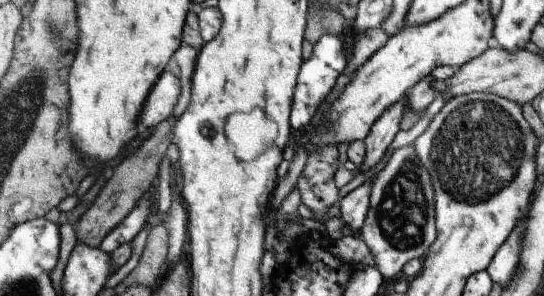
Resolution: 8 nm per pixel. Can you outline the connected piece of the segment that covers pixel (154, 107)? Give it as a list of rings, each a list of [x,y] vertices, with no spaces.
[[[163,72],[157,78],[151,94],[147,96],[147,100],[143,104],[143,110],[139,114],[139,124],[149,128],[149,126],[159,124],[167,116],[171,116],[173,106],[179,98],[179,90],[181,90],[179,80],[171,72]]]

